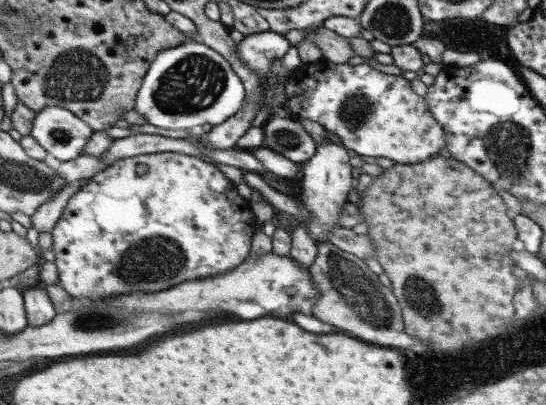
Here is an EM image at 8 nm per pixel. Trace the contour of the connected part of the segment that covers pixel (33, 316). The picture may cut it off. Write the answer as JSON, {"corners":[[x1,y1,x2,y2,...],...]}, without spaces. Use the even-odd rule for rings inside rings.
{"corners":[[33,285,23,289,21,293,27,325,41,326,56,315,45,290]]}

